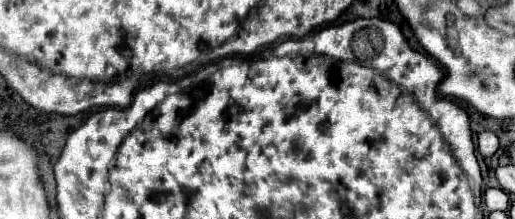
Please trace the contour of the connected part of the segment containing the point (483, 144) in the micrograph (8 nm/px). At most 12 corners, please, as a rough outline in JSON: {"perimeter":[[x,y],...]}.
{"perimeter":[[494,132],[478,136],[478,152],[484,158],[498,150]]}

